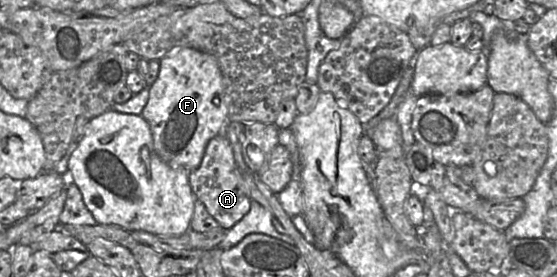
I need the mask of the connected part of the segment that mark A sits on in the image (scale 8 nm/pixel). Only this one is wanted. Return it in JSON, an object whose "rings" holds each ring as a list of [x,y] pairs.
{"rings":[[[224,133],[208,142],[201,164],[189,171],[189,183],[195,200],[205,205],[207,211],[224,230],[234,226],[250,210],[252,199],[248,187],[235,162],[232,146]]]}

